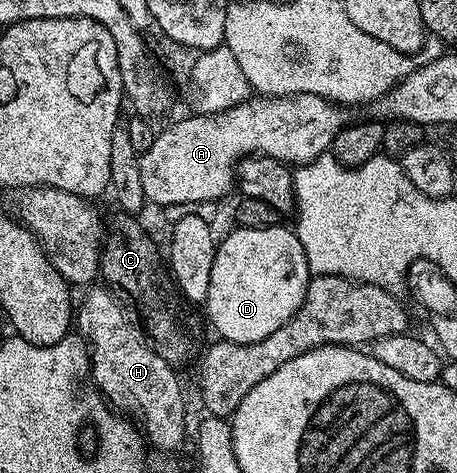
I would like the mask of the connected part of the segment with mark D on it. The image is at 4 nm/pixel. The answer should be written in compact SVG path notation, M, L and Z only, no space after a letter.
M278 223L271 227L250 229L237 227L234 228L234 233L220 238L211 266L210 287L203 304L203 309L209 312L209 321L220 340L255 343L259 339L267 339L271 331L283 327L283 323L287 323L287 319L291 319L299 311L311 274L303 243L299 243L292 228L284 229L283 225Z

